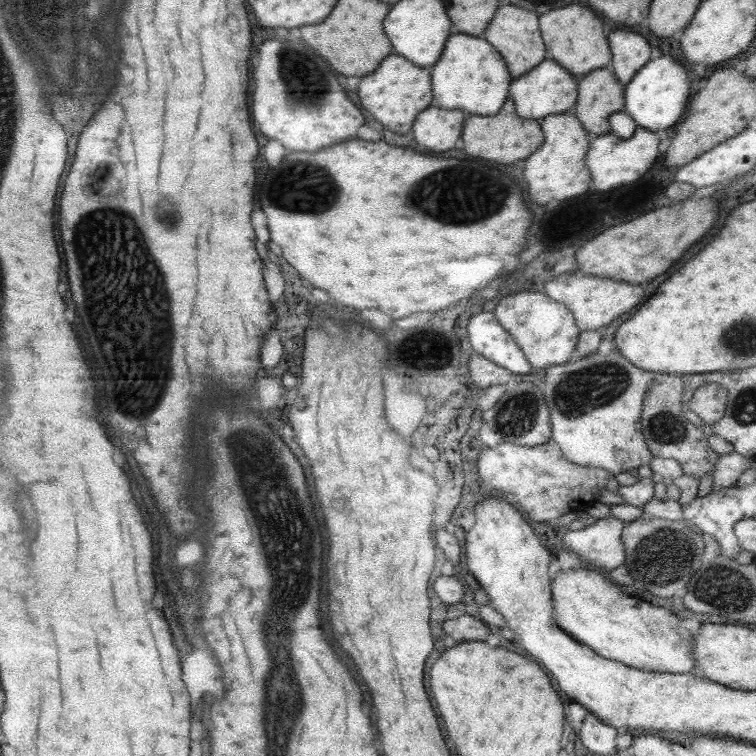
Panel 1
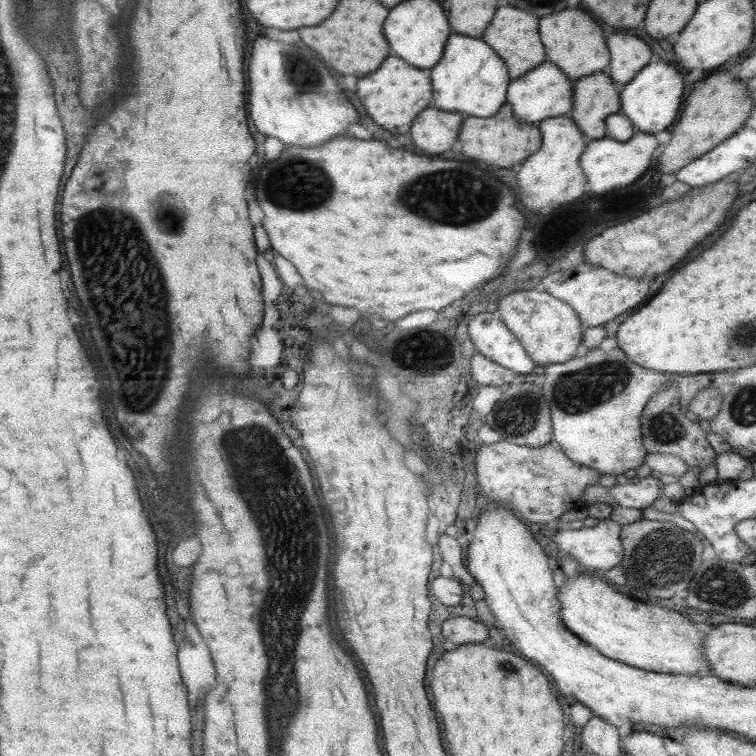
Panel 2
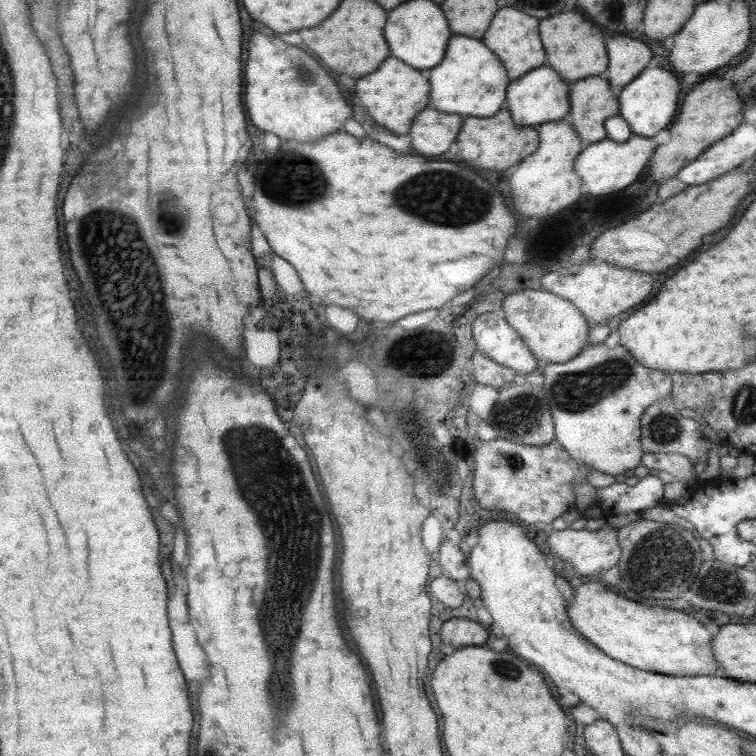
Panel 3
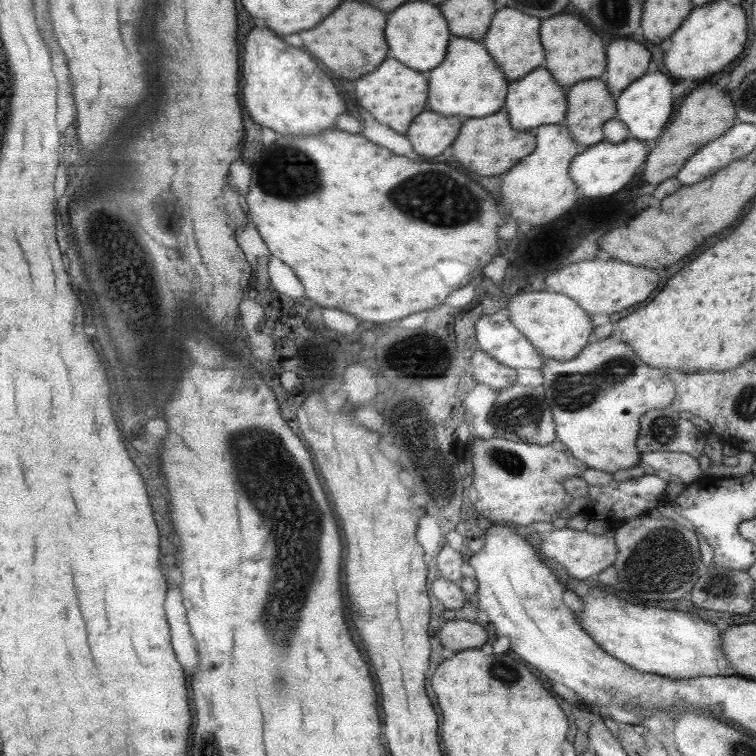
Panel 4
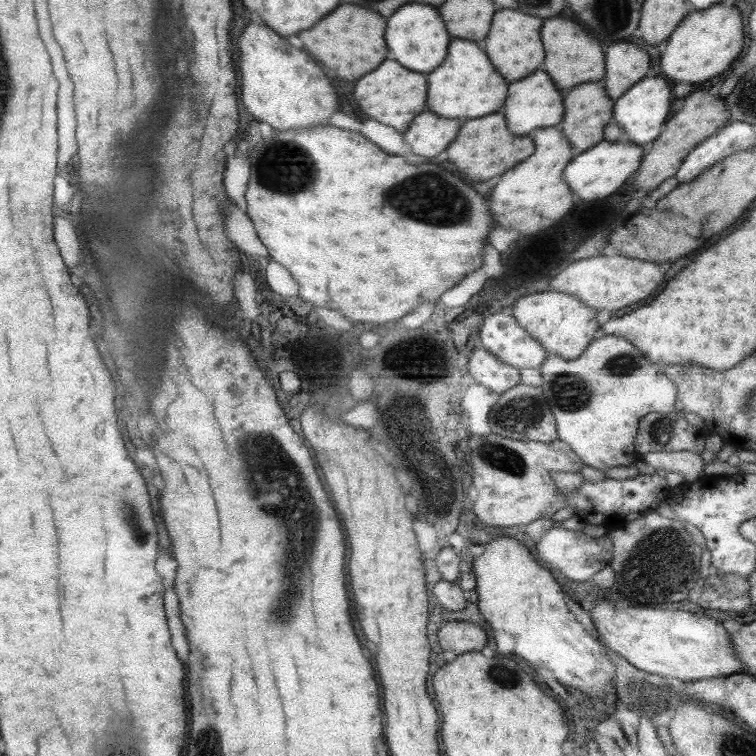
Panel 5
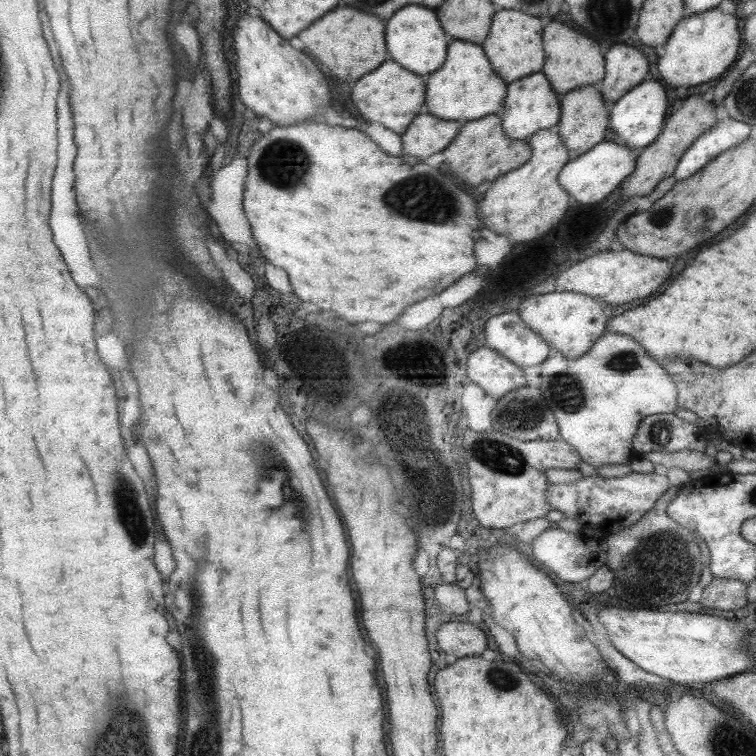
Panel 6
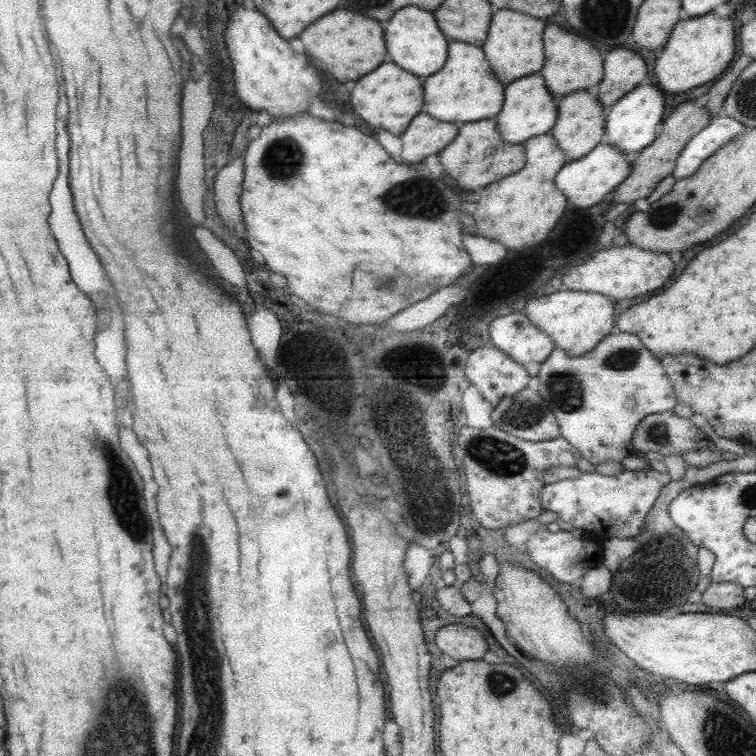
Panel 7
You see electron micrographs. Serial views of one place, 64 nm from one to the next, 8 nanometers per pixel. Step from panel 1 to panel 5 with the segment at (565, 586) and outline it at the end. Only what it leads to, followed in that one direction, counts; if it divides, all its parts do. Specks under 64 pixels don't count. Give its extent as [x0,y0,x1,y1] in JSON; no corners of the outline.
[591,600,741,684]

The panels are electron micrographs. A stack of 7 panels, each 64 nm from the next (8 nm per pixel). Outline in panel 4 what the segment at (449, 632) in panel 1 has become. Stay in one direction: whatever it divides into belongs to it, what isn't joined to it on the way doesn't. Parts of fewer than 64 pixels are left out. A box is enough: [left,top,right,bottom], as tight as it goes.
[438,618,487,653]

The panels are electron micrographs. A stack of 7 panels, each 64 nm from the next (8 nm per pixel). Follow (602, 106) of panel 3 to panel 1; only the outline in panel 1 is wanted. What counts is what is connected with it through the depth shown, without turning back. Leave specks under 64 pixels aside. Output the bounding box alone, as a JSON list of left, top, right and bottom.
[572,68,625,137]

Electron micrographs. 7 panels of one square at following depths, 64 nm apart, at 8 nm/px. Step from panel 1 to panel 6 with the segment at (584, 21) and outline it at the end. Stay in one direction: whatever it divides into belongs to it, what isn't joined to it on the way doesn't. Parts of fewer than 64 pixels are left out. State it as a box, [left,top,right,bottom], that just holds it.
[541,22,604,96]

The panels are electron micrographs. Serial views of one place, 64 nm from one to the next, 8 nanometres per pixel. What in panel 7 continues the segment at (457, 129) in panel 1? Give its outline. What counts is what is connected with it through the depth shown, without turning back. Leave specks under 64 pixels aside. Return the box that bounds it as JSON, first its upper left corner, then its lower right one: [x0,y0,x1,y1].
[401,114,459,162]

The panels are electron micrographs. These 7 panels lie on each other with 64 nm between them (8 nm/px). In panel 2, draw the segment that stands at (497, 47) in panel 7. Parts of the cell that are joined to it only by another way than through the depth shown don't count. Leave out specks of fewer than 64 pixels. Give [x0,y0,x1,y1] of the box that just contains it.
[481,6,546,79]

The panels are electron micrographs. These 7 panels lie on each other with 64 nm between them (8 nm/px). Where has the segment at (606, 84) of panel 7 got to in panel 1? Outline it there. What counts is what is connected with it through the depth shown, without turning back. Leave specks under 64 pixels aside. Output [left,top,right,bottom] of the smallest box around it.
[607,30,649,85]

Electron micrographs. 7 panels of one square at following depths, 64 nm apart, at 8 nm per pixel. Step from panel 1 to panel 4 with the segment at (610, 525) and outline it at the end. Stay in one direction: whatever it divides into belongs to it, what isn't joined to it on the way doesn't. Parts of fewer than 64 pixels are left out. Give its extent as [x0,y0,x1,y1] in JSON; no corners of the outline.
[541,527,617,580]

